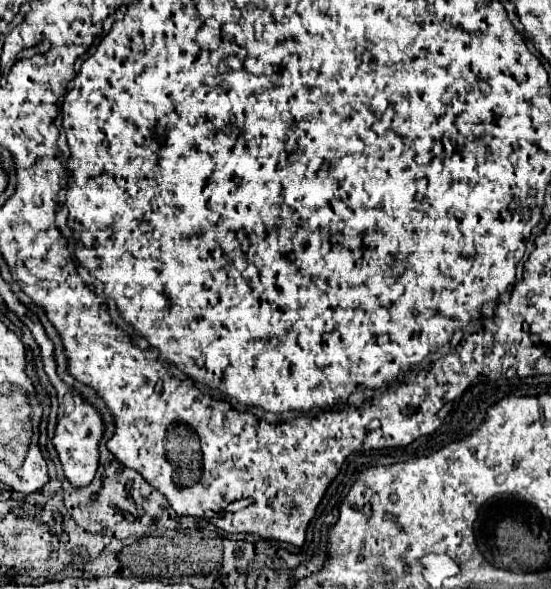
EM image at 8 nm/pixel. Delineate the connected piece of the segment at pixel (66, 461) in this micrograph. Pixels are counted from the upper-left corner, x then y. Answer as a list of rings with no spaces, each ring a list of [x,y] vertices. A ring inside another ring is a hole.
[[[31,319],[31,333],[35,337],[35,341],[39,343],[41,347],[41,357],[43,357],[43,363],[45,363],[45,373],[49,375],[51,383],[55,385],[57,389],[57,395],[59,395],[59,425],[57,425],[57,431],[55,431],[55,437],[53,437],[53,443],[55,443],[55,449],[59,453],[59,459],[61,459],[61,465],[63,465],[63,471],[67,475],[67,479],[75,485],[75,487],[85,487],[93,481],[95,477],[95,471],[97,471],[97,465],[99,465],[99,441],[105,433],[105,423],[103,423],[103,417],[101,413],[89,405],[75,389],[67,387],[59,377],[57,377],[57,363],[55,363],[55,345],[53,341],[47,337],[45,329],[41,323],[37,323],[37,319]]]

